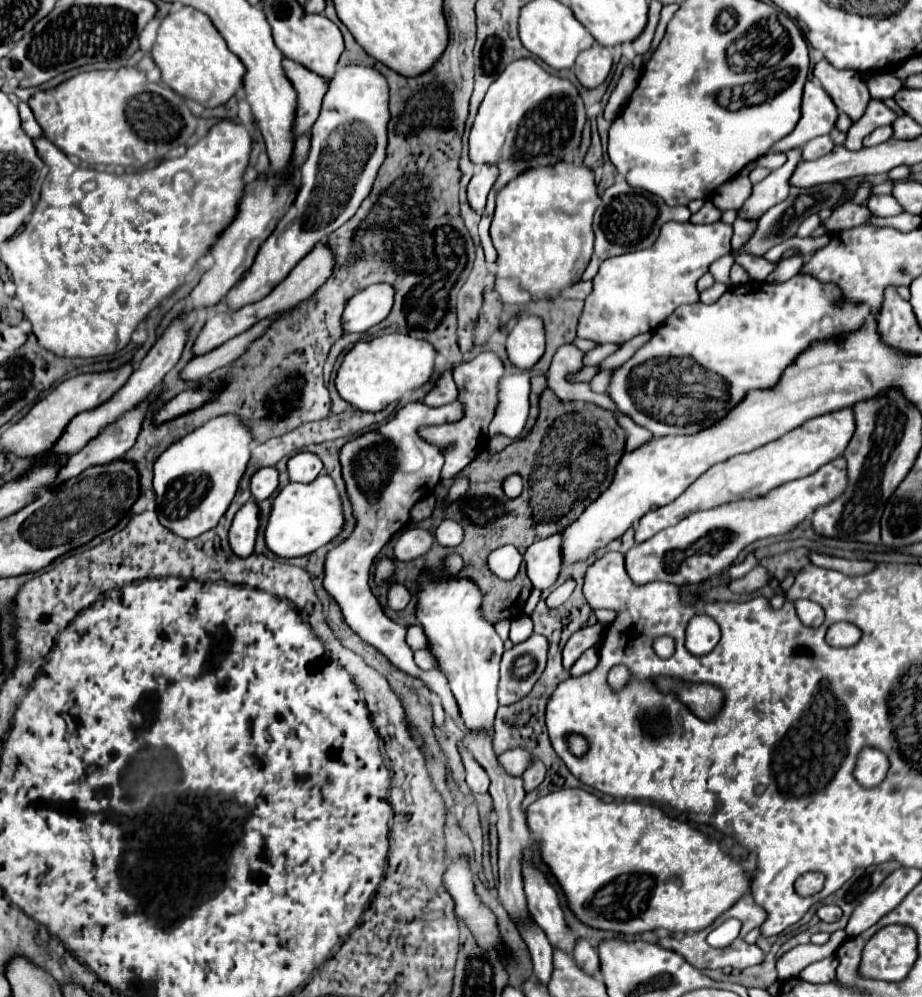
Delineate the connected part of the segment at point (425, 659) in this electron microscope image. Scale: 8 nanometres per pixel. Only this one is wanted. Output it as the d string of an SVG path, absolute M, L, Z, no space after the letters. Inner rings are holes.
M421 649L414 652L414 661L422 670L429 670L437 667L437 662L428 649Z

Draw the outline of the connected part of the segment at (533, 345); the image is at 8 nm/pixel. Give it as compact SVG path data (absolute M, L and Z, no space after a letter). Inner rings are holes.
M521 317L507 337L507 355L517 369L531 369L545 351L545 333L539 317Z

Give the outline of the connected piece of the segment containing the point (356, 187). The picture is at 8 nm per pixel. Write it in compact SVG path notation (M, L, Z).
M347 65L335 73L323 97L321 113L311 129L311 149L301 165L297 197L271 237L259 247L251 269L227 293L225 301L231 309L267 297L319 241L327 239L355 215L361 201L369 195L385 159L385 125L389 123L387 101L389 87L379 71L363 65Z

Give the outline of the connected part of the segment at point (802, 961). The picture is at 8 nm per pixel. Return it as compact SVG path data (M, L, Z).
M835 931L831 933L829 941L823 943L823 945L813 945L813 943L807 943L807 945L797 945L793 947L791 951L783 953L776 962L776 969L778 973L778 979L786 981L799 975L801 969L805 969L809 963L813 961L819 961L819 959L825 959L829 955L835 955L835 951L839 949L839 945L847 939L845 931Z

